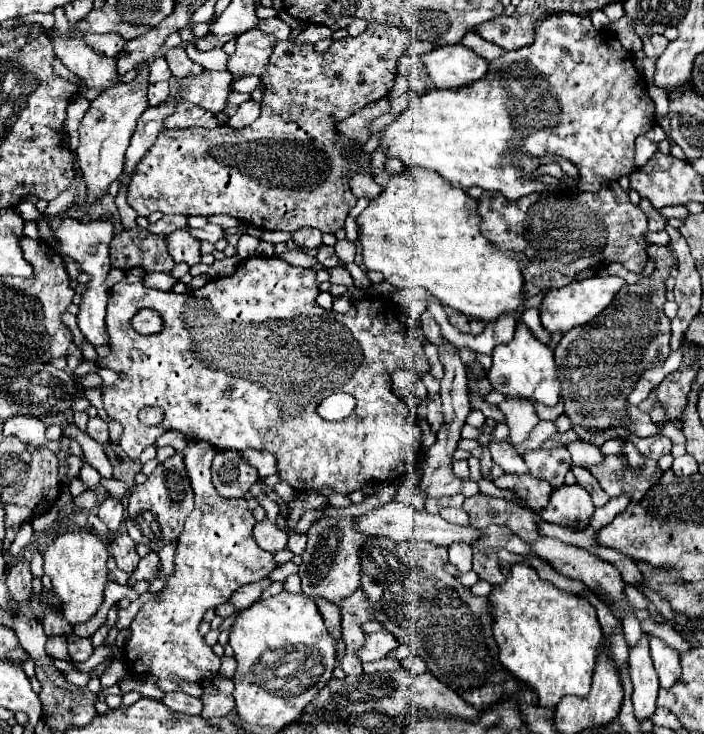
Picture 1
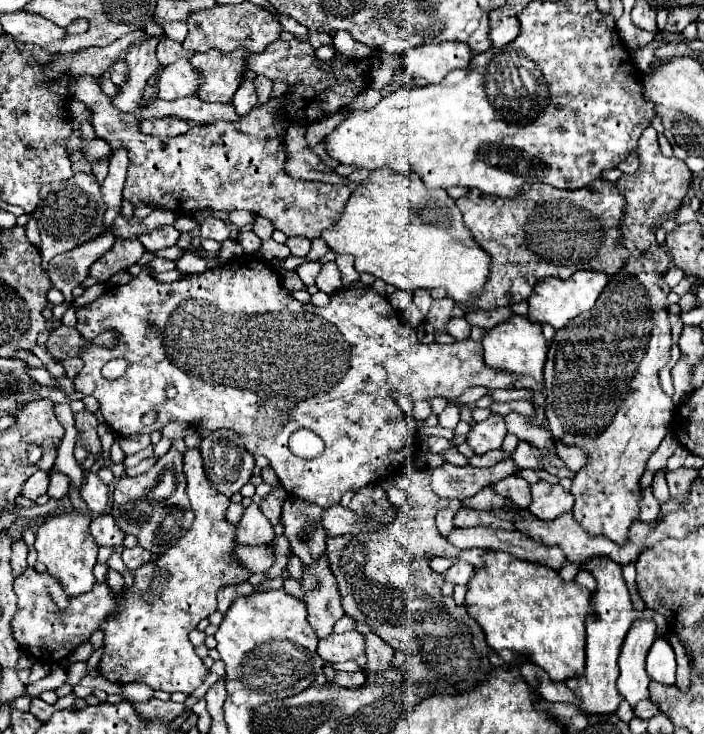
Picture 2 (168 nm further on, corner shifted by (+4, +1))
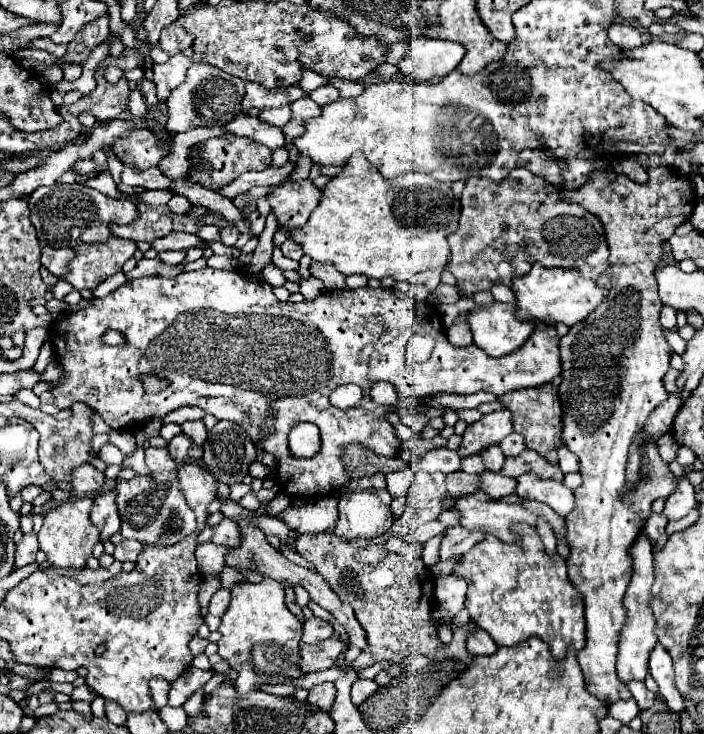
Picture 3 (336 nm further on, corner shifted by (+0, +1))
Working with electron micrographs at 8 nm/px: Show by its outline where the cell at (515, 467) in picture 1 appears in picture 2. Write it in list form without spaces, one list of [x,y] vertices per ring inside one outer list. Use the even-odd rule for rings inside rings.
[[[492,414],[488,420],[472,424],[472,430],[468,432],[468,444],[476,454],[486,454],[488,450],[500,448],[506,438],[506,426],[504,418]]]

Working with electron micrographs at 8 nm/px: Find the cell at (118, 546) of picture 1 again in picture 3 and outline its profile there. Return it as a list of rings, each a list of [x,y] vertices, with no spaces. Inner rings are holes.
[[[98,492],[100,496],[94,496],[94,504],[90,510],[90,520],[100,528],[100,538],[106,542],[112,534],[118,532],[120,528],[120,518],[116,512],[116,492]]]

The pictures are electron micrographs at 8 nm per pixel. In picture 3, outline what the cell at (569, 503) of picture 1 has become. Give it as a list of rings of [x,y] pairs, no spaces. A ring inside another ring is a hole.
[[[522,474],[516,478],[516,496],[526,500],[536,500],[548,504],[560,518],[572,512],[574,508],[574,494],[562,482],[556,480],[542,480],[534,474]]]

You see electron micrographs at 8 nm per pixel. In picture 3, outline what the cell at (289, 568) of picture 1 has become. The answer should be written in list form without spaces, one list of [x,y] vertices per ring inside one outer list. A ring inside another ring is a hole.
[[[224,568],[220,574],[218,574],[218,578],[220,578],[220,584],[222,584],[222,588],[228,588],[228,586],[234,586],[234,582],[242,582],[244,580],[244,576],[238,572],[238,570],[234,570],[234,568]]]

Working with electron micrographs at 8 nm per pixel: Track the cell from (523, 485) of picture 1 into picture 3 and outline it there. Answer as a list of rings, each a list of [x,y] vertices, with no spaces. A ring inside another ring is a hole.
[[[482,472],[480,478],[482,478],[480,490],[486,492],[486,494],[488,494],[490,498],[494,498],[494,500],[514,494],[514,484],[516,484],[514,478],[500,476],[500,474],[492,474],[492,472]]]

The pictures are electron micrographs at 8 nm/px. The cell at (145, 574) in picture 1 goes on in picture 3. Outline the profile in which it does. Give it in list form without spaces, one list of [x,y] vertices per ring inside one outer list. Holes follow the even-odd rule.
[[[122,540],[120,544],[116,544],[114,558],[120,560],[120,562],[136,560],[136,558],[138,558],[138,556],[136,556],[138,550],[142,550],[142,542],[138,542],[138,540]]]

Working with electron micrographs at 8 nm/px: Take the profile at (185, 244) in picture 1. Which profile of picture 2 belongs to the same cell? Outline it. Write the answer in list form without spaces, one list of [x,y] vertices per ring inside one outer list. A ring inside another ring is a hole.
[[[166,226],[166,228],[158,228],[158,232],[150,232],[150,234],[138,236],[138,238],[142,240],[142,244],[146,246],[148,252],[156,252],[156,250],[174,246],[180,238],[180,232],[174,226]]]

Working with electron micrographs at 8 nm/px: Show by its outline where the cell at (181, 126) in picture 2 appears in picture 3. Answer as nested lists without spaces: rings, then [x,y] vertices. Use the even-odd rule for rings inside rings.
[[[136,128],[130,134],[118,138],[112,150],[122,164],[136,170],[148,170],[152,166],[158,166],[158,162],[164,158],[162,148],[158,148],[158,142],[154,140],[150,128]]]

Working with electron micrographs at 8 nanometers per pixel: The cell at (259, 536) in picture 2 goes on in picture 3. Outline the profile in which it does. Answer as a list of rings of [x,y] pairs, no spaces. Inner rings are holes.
[[[224,518],[218,526],[212,528],[210,542],[214,542],[214,544],[232,546],[232,544],[238,544],[238,540],[240,540],[240,532],[238,532],[236,524],[230,518]]]

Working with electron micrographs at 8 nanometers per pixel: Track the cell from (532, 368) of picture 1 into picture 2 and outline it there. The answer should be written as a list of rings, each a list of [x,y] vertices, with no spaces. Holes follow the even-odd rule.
[[[512,316],[510,320],[488,330],[482,338],[482,346],[484,346],[484,362],[488,368],[506,370],[518,378],[532,376],[536,382],[544,380],[542,370],[546,362],[548,344],[542,336],[542,326],[538,322],[530,322],[528,318],[522,318],[522,316]]]

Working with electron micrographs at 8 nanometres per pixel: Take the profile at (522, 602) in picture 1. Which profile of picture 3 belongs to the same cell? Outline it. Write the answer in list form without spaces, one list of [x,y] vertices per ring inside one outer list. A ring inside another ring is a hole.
[[[526,522],[512,526],[514,534],[522,534],[520,542],[506,544],[486,534],[466,556],[454,566],[454,576],[468,582],[466,610],[478,628],[486,630],[498,646],[516,646],[532,636],[540,636],[550,644],[552,656],[564,658],[566,648],[584,648],[586,620],[582,594],[566,576],[566,560],[560,554],[546,554],[536,530]]]

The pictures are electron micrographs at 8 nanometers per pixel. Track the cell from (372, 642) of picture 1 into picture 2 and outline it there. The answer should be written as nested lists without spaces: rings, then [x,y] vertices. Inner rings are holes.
[[[344,632],[344,634],[330,634],[328,638],[320,640],[318,654],[326,662],[346,662],[354,660],[366,650],[366,640],[360,632]]]

